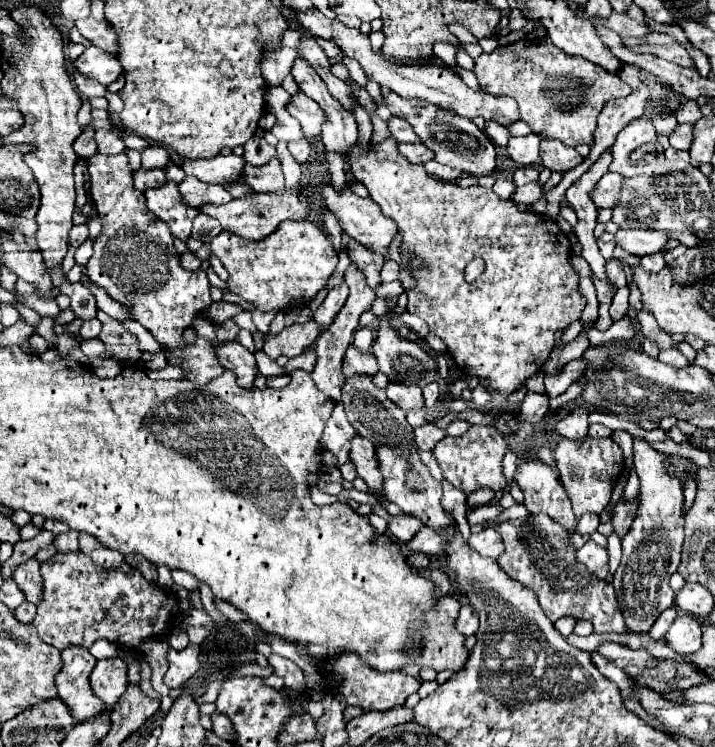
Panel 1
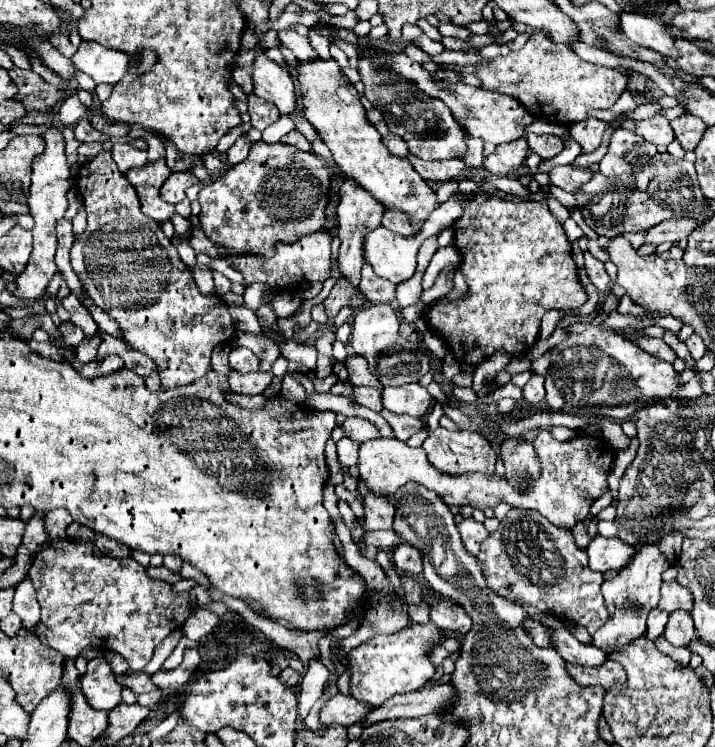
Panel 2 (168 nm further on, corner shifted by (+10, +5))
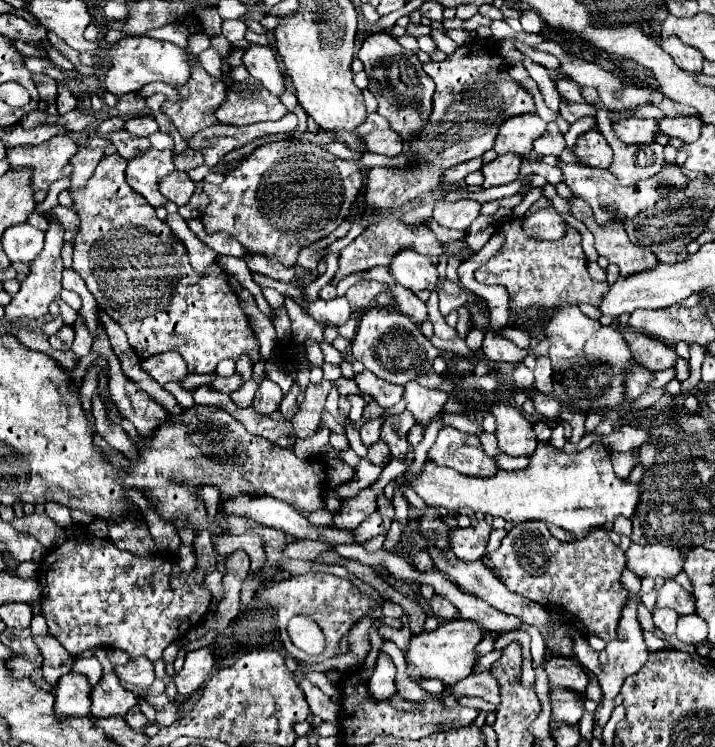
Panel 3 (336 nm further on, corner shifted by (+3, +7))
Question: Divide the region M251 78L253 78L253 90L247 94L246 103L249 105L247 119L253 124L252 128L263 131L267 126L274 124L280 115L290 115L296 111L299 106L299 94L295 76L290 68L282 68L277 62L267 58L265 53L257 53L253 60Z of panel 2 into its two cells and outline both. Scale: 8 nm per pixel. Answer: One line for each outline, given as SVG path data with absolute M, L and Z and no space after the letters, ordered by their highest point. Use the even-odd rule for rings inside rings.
M263 52L257 53L252 68L254 94L276 106L280 115L293 114L299 106L299 94L290 68L282 68Z
M254 92L247 94L246 103L249 105L246 118L253 124L252 128L256 128L256 130L263 131L280 118L280 113L278 113L276 106L256 96Z

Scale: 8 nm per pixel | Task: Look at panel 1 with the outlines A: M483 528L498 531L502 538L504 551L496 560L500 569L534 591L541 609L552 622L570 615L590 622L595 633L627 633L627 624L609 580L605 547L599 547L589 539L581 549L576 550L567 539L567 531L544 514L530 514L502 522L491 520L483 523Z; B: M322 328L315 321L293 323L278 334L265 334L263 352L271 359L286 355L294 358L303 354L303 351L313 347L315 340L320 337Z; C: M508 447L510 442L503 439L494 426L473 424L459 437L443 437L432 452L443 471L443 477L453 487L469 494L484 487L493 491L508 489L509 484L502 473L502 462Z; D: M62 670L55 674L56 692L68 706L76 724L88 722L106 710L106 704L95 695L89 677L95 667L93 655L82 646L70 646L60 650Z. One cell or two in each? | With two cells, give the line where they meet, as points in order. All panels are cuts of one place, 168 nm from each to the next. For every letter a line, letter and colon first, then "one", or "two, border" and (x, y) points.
A: two, border (576, 550), (573, 553), (574, 556), (590, 572), (598, 578), (608, 580)
B: one
C: one
D: one

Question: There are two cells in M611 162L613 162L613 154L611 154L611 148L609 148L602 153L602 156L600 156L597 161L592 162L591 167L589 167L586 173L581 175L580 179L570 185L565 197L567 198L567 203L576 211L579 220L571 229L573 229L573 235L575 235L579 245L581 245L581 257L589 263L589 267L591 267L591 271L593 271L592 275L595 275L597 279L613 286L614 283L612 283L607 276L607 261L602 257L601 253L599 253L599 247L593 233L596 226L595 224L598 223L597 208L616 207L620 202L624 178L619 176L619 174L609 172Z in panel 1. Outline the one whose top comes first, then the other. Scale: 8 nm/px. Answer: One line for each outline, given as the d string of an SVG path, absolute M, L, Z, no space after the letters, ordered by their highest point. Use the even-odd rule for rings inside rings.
M609 148L602 153L602 156L600 156L597 161L592 162L591 167L589 167L586 173L581 175L580 179L570 185L569 189L567 189L565 197L567 198L567 203L569 203L571 208L574 208L576 211L579 220L577 221L576 225L571 227L571 229L573 229L573 235L575 235L579 245L581 245L581 257L583 257L583 259L589 263L589 267L591 267L591 271L593 271L592 275L595 275L597 279L605 281L605 283L613 286L614 283L612 283L607 276L607 261L602 257L601 253L599 253L599 247L596 243L596 238L593 233L593 230L596 226L595 224L598 223L598 210L592 198L592 193L594 193L597 183L599 183L603 175L609 172L609 166L611 165L611 162L613 162L613 154L611 154L611 148Z
M607 172L601 177L592 198L596 208L612 208L619 205L623 190L623 177L614 172Z

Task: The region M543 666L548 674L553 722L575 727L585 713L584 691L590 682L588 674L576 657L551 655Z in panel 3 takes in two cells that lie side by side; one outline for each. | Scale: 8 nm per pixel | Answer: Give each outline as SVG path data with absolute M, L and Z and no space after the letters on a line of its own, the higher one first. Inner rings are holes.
M551 655L543 666L548 674L549 687L571 688L584 693L590 682L588 674L582 668L582 663L576 657L564 658Z
M549 687L551 717L554 723L575 727L580 722L584 710L584 693L571 688Z

